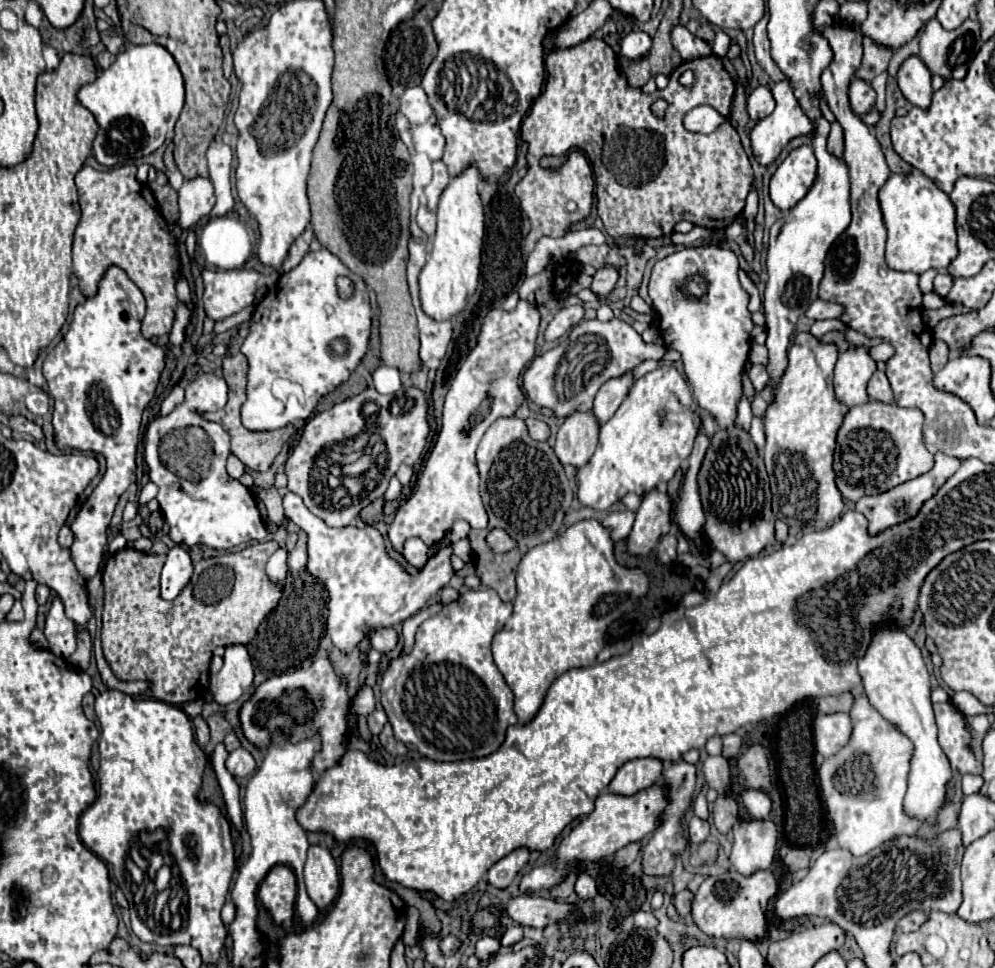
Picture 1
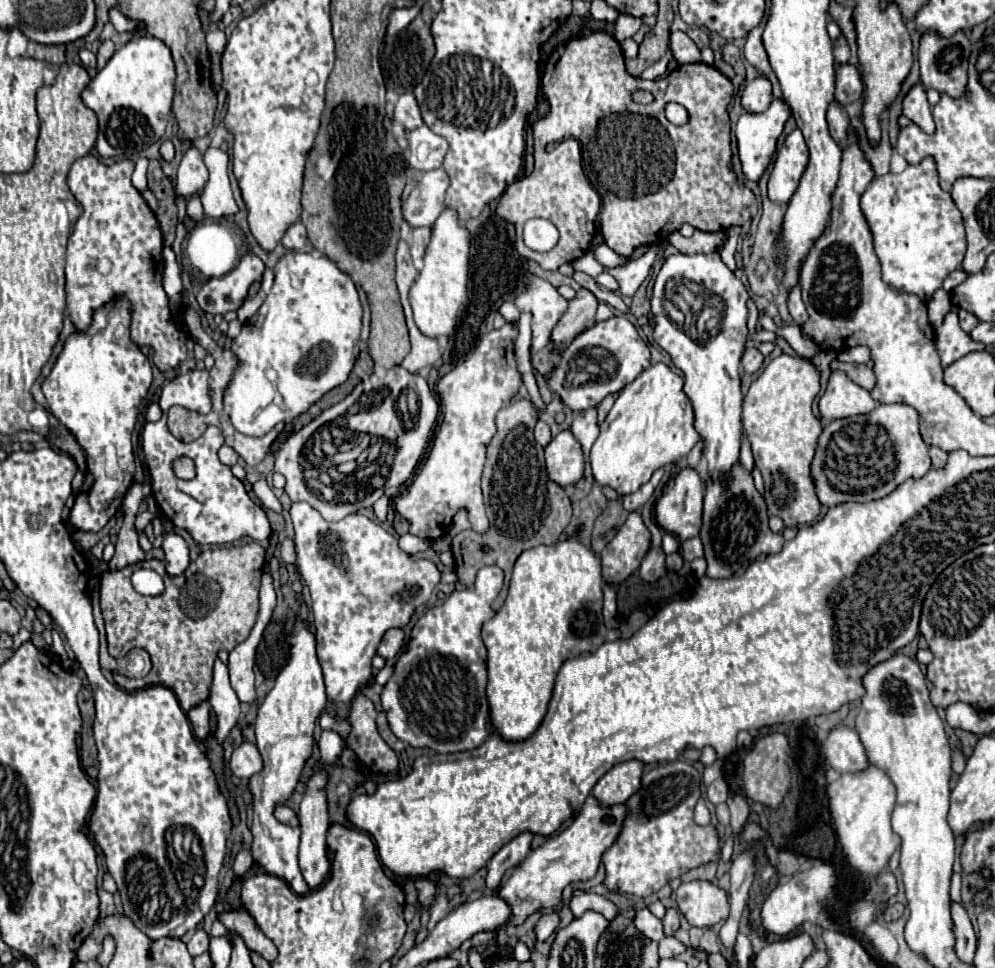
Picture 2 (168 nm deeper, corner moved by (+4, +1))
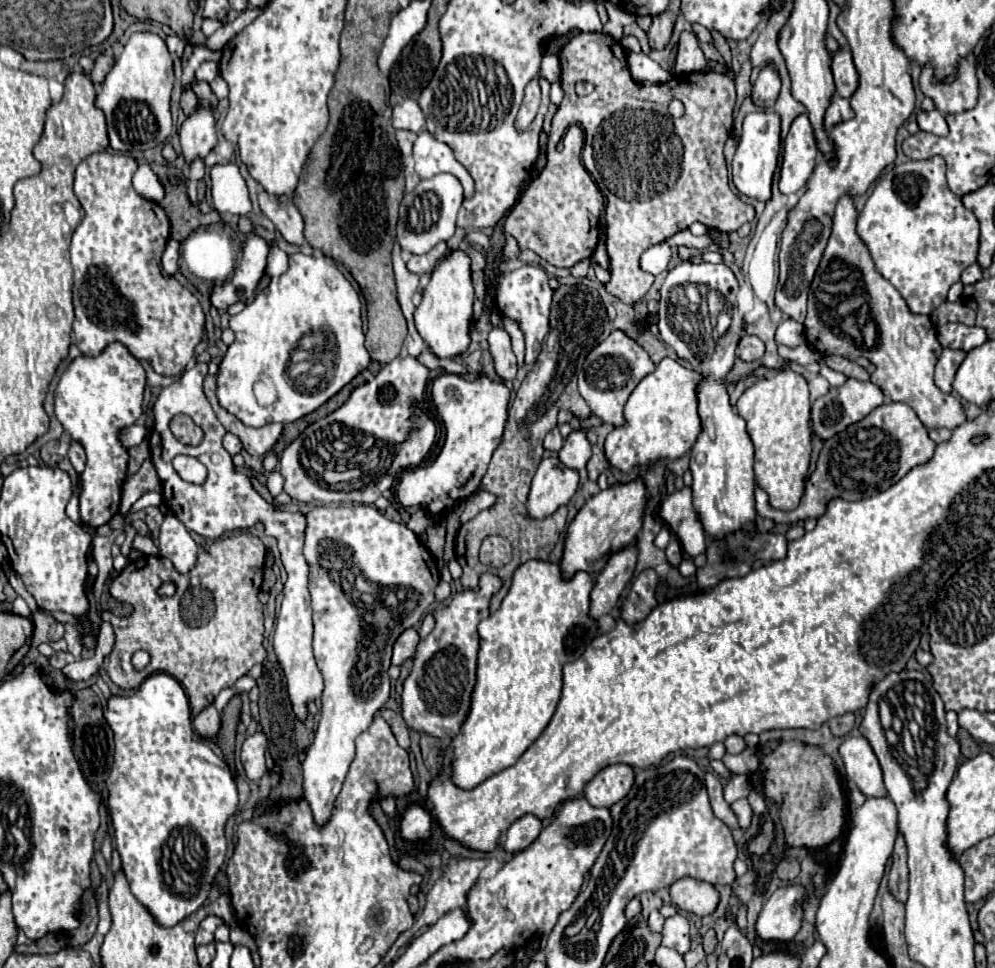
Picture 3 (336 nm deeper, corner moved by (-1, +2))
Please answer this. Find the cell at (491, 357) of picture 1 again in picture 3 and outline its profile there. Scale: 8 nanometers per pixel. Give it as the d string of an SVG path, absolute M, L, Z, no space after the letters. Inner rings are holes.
M479 372L475 380L465 380L459 374L443 374L433 380L431 396L447 430L445 444L431 466L417 466L403 472L397 498L405 508L421 506L427 508L433 518L441 518L449 514L459 500L479 490L481 478L503 436L511 390L503 380L493 380L485 372Z

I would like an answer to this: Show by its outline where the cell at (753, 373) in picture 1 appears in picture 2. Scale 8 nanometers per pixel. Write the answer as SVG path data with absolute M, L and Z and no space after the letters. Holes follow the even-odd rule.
M752 345L744 347L744 353L742 353L744 371L746 373L754 373L754 371L758 371L760 365L762 365L762 353L756 347L752 347Z

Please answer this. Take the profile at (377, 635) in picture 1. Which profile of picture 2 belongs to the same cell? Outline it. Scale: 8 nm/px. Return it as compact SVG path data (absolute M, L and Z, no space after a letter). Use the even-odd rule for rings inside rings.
M390 629L382 637L382 643L378 647L378 655L384 657L386 661L390 661L390 659L394 659L400 653L402 645L404 645L404 631L402 629Z

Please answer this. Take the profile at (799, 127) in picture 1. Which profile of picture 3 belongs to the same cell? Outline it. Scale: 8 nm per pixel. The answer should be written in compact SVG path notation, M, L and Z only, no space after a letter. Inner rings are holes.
M773 110L747 114L743 120L743 134L731 162L733 184L741 194L757 200L765 200L765 202L771 198L771 180L777 168L779 150L781 150L781 118Z

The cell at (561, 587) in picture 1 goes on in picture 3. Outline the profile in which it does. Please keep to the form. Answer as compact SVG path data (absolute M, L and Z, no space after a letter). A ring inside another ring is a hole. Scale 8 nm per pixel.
M529 560L521 564L513 576L509 594L501 608L479 624L481 648L477 662L477 688L473 692L473 708L469 720L461 726L459 736L453 738L453 752L449 758L453 782L459 788L475 788L485 778L515 764L519 756L541 736L549 724L561 698L561 668L577 660L585 648L601 634L599 624L589 614L591 590L595 582L591 574L577 572L571 580L563 578L559 562Z

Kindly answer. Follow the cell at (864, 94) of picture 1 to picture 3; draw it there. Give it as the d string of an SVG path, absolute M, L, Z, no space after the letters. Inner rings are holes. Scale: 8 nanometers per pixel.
M839 50L833 56L833 78L835 78L835 86L837 86L837 94L841 98L851 98L859 86L859 74L857 68L853 64L851 52L849 50Z

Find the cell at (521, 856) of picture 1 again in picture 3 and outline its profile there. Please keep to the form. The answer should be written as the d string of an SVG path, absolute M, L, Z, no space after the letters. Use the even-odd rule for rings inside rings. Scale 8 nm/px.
M523 816L507 830L503 850L509 854L523 852L525 848L529 848L529 844L533 844L539 832L541 832L541 820L537 820L537 816Z

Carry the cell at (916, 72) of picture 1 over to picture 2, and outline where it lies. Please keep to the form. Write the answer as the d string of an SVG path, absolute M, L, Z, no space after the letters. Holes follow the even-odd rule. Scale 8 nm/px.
M918 83L910 89L910 93L902 101L902 109L904 109L904 115L914 125L918 125L924 133L934 133L932 111L930 111L930 105L926 101L926 89L922 87L922 83Z

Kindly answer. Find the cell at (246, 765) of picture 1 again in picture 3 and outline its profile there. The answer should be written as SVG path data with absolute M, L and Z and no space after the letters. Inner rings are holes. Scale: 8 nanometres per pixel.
M255 732L243 742L241 748L241 762L245 768L245 776L249 780L259 780L267 772L265 764L265 750L267 750L267 738L263 732Z

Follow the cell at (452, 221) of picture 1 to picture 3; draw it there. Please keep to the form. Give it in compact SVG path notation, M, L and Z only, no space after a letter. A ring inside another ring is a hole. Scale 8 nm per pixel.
M463 250L447 254L431 272L429 284L423 290L421 304L415 308L415 326L421 338L431 346L439 358L453 358L469 346L469 324L473 316L473 284L471 284L471 258Z

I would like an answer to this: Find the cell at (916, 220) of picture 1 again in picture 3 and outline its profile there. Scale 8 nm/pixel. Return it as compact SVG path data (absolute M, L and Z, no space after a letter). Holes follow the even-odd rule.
M941 156L907 160L889 170L867 198L857 218L857 234L867 242L875 268L897 288L915 314L931 314L939 304L943 304L951 284L959 282L961 272L977 260L977 218L961 204L961 198L949 190L945 180L945 160Z

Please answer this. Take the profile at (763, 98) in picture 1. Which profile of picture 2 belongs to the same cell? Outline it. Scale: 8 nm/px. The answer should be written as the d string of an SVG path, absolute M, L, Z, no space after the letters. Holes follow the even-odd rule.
M760 75L750 81L742 91L742 107L750 113L762 113L772 103L772 85L770 81Z

